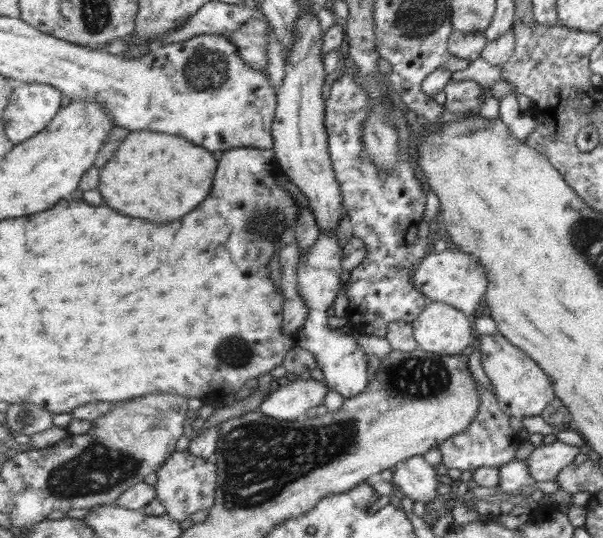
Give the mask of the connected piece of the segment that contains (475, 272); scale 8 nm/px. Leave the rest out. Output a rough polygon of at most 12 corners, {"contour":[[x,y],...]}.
{"contour":[[434,249],[413,268],[427,300],[474,320],[487,288],[475,255]]}

